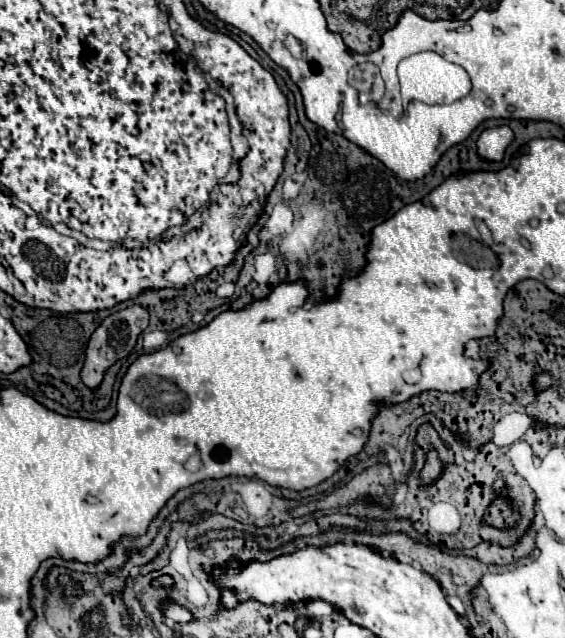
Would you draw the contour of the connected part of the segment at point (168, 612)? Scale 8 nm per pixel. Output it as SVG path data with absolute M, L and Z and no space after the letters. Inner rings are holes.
M167 598L161 600L161 612L163 612L163 618L167 618L171 622L189 622L189 620L193 620L191 610L183 610L183 606L175 606L175 602L167 602Z

